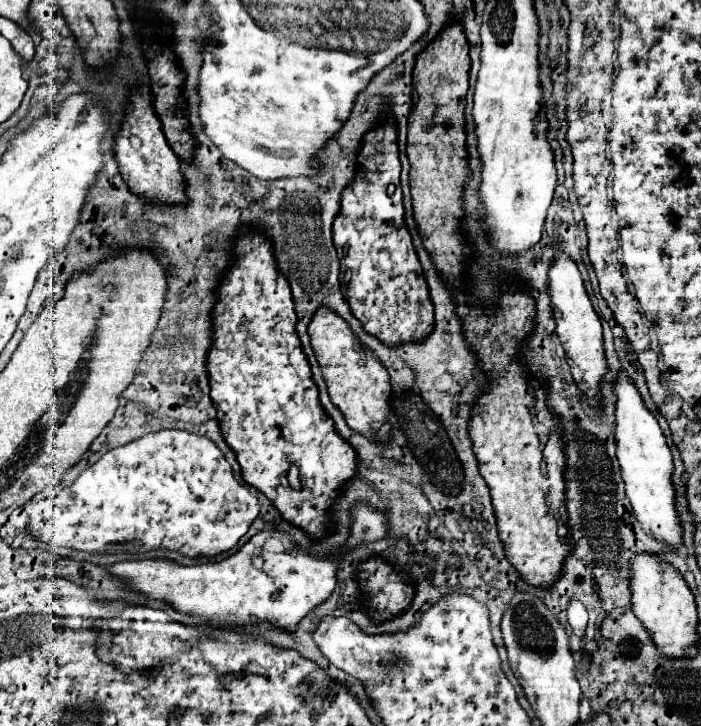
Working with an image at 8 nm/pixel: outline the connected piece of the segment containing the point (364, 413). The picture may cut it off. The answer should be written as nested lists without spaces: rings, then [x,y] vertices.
[[[317,309],[313,321],[309,323],[309,335],[311,335],[311,347],[315,351],[317,363],[321,365],[323,379],[329,389],[331,401],[341,409],[347,425],[367,437],[375,443],[387,443],[391,441],[391,423],[389,423],[389,399],[391,399],[391,383],[389,373],[381,365],[375,355],[365,349],[349,325],[345,321],[329,311],[329,309]]]

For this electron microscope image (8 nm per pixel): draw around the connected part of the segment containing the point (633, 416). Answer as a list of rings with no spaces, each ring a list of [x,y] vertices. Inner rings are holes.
[[[619,373],[617,379],[617,459],[621,465],[621,475],[625,481],[627,497],[633,505],[633,511],[641,523],[641,529],[649,533],[649,537],[665,543],[671,549],[683,549],[683,527],[679,519],[679,511],[675,505],[675,487],[671,481],[673,475],[673,457],[665,443],[663,431],[659,429],[657,419],[647,411],[637,387],[625,375]]]

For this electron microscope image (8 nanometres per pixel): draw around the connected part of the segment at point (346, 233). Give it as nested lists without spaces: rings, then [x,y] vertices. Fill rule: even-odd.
[[[393,121],[365,133],[357,161],[359,171],[355,175],[355,181],[343,191],[341,213],[333,223],[333,243],[341,259],[341,293],[345,293],[345,301],[349,303],[351,313],[361,321],[363,329],[369,335],[377,337],[389,347],[419,343],[433,331],[433,303],[429,299],[425,275],[403,219],[403,197],[399,183],[401,161],[397,149],[397,127],[393,125]]]

